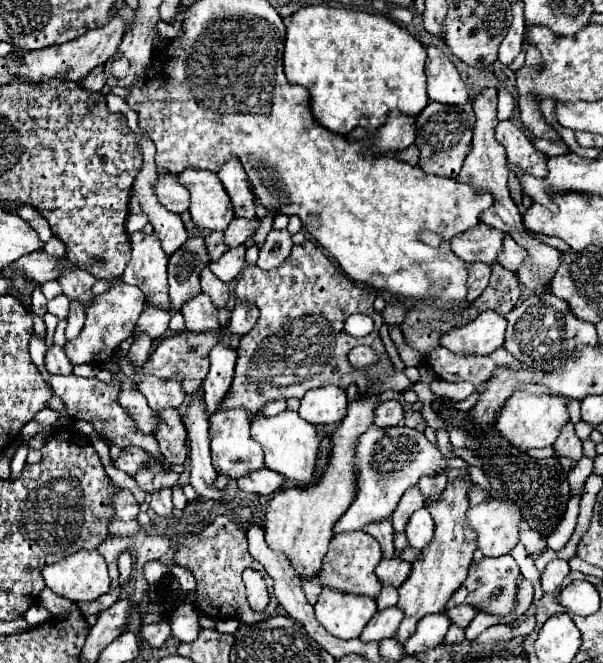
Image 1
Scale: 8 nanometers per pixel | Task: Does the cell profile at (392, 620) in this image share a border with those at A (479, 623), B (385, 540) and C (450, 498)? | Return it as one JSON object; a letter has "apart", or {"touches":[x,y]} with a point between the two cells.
{"A":"apart","B":"apart","C":{"touches":[401,620]}}

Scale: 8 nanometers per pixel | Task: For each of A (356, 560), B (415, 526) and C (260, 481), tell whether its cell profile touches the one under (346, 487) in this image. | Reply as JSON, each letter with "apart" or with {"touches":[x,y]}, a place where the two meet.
{"A":{"touches":[324,555]},"B":"apart","C":{"touches":[277,491]}}

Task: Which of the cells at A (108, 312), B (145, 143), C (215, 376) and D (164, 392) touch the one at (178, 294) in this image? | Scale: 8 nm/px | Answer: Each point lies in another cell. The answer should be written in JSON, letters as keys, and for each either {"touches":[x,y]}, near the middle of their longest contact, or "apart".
{"A":"apart","B":{"touches":[179,248]},"C":"apart","D":"apart"}

